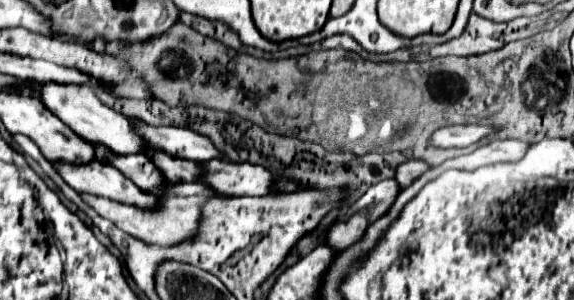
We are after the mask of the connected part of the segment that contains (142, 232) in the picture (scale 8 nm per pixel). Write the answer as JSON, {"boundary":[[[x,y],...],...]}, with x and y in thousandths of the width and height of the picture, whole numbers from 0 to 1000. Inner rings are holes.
{"boundary":[[[291,613],[284,660],[277,660],[280,680],[277,700],[242,700],[162,647],[141,647],[141,653],[172,720],[193,733],[214,773],[228,780],[232,793],[246,793],[253,813],[277,813],[277,820],[308,820],[308,807],[326,807],[336,780],[343,780],[343,753],[350,753],[350,687],[364,660],[375,653],[389,660],[357,613]]]}

